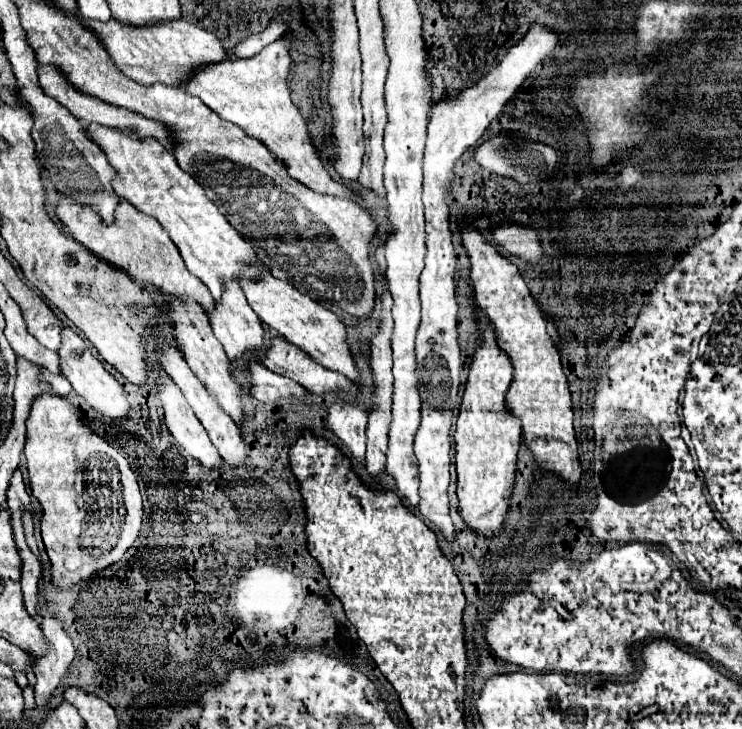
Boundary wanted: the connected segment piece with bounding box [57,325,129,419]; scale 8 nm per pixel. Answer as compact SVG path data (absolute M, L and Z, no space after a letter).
M63 325L63 339L61 339L61 347L59 347L57 355L59 355L61 375L73 385L73 391L77 395L81 395L97 413L113 417L113 419L121 419L129 413L129 403L127 403L127 397L123 395L123 389L121 389L119 381L89 351L85 341L67 325Z

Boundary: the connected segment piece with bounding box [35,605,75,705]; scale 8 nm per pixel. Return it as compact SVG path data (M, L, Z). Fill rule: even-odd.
M41 607L41 631L49 645L49 651L35 661L35 701L43 705L63 683L63 677L69 673L69 665L75 657L75 649L67 633L63 631L59 619L47 609Z

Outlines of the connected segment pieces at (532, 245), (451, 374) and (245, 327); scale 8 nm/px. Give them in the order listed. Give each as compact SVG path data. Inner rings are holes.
M503 223L503 225L493 227L491 237L501 249L507 249L519 257L525 257L527 261L535 261L541 257L539 233L535 229Z
M533 25L533 29L507 51L503 61L487 73L477 85L461 91L457 97L447 97L431 109L431 121L427 125L427 147L423 157L423 203L427 221L427 255L421 275L421 325L417 331L417 363L419 363L419 393L423 399L421 425L415 435L415 457L419 461L419 511L425 519L433 521L447 541L455 539L455 529L449 515L449 469L451 469L451 421L453 407L459 399L461 383L461 353L457 341L457 299L455 299L455 251L451 245L449 229L449 187L455 177L455 161L477 143L489 123L499 115L503 105L515 95L523 81L539 67L557 45L557 35Z
M227 279L223 283L221 299L215 301L213 311L209 311L207 317L209 317L209 323L211 323L211 329L213 329L215 337L221 341L221 345L223 345L223 349L225 349L225 353L227 353L227 357L231 361L241 357L245 351L263 349L265 335L263 335L263 329L261 329L261 321L255 315L255 311L249 307L249 303L247 303L247 299L245 299L245 295L243 295L237 281Z

